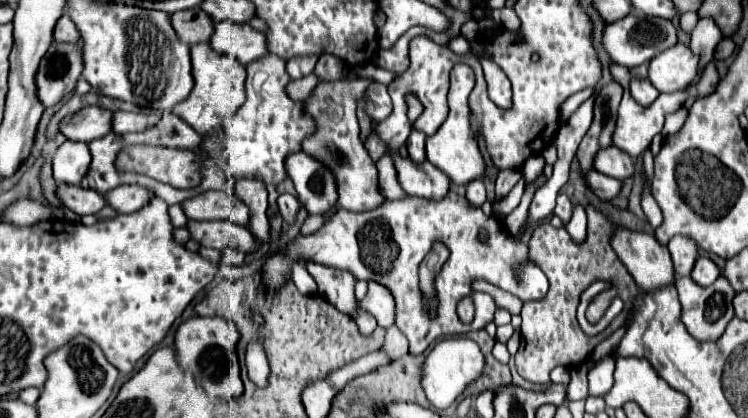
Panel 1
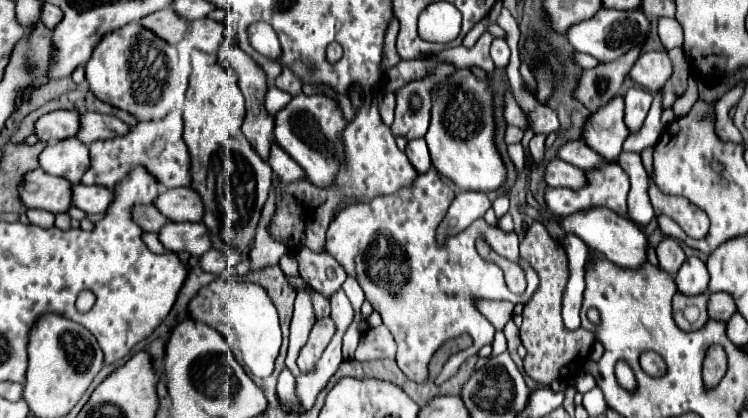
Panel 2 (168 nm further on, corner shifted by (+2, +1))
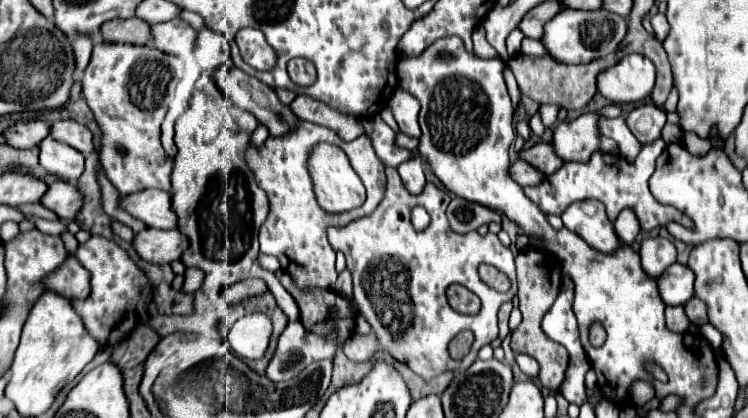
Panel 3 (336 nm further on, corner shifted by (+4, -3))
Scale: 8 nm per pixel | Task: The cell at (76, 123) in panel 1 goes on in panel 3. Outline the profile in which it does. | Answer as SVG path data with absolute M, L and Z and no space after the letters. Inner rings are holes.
M30 120L30 122L16 122L8 130L4 130L6 144L12 148L32 148L38 146L46 136L50 134L50 124L42 120Z

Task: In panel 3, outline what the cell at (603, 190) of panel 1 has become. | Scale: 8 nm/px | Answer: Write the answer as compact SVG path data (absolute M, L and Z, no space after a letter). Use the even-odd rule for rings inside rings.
M516 160L514 164L510 164L508 172L510 172L510 178L520 186L532 186L532 184L540 184L544 180L544 174L540 174L534 166L530 166L528 162L522 162L522 160Z

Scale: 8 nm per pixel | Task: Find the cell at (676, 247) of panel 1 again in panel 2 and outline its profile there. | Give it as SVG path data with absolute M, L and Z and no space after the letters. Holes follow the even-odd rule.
M664 238L656 246L656 254L660 260L660 268L666 270L670 276L674 276L680 270L680 264L684 264L684 260L686 260L686 254L684 254L680 242L674 238Z

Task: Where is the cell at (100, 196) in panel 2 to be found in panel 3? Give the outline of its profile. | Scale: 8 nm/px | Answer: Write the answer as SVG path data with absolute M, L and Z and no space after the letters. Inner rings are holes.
M56 180L48 184L46 196L42 196L40 204L52 210L60 220L72 220L82 206L82 196L74 184Z

